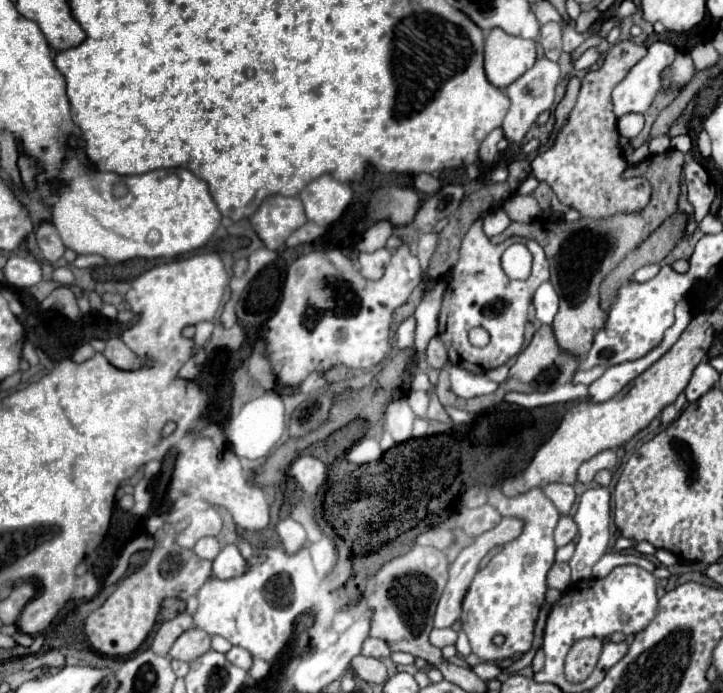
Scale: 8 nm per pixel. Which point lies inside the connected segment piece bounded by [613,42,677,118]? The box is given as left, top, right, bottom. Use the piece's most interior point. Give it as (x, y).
(635, 93)

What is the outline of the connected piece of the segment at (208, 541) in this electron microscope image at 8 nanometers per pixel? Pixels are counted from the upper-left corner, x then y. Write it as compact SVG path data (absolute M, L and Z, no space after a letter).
M213 536L201 538L201 540L195 544L195 548L193 548L193 552L195 552L199 558L207 558L207 560L213 560L219 550L221 550L221 546L219 546L217 538L213 538Z

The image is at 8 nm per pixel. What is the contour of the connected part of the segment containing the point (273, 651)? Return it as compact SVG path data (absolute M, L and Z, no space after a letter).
M257 548L255 554L265 556L265 562L251 564L237 578L213 578L201 586L197 592L199 608L193 618L197 628L227 638L255 658L273 662L289 642L295 618L313 606L319 576L307 548L297 554L287 554L281 548Z

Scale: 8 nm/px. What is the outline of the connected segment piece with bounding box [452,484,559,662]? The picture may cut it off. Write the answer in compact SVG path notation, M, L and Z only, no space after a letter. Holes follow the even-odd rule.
M495 484L489 488L489 500L493 504L497 500L511 500L511 508L503 508L501 512L507 516L521 516L521 520L525 520L525 528L517 540L505 544L503 550L475 574L463 600L461 617L452 627L458 635L466 635L471 646L470 654L476 654L482 661L500 662L517 652L525 654L531 650L535 620L547 592L545 576L555 560L553 532L559 520L559 512L539 488L533 488L517 498L505 498L499 490L499 484ZM497 634L505 638L501 646L493 644Z

